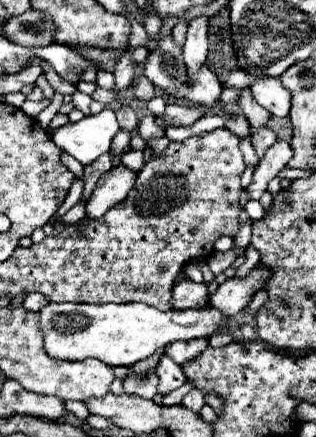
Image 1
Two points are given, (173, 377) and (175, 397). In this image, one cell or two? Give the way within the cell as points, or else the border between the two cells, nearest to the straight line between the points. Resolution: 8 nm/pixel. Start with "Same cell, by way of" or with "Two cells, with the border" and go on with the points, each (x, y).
Two cells, with the border (165, 395), (183, 386), (183, 384), (188, 379)

